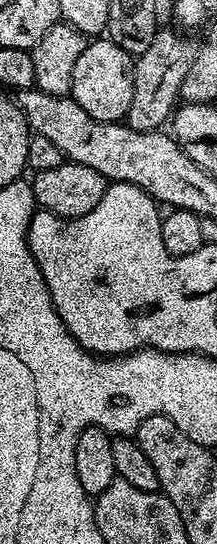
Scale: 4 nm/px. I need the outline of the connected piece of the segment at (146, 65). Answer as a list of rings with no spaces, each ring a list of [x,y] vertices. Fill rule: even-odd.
[[[159,28],[156,39],[148,46],[148,51],[133,58],[134,82],[132,83],[132,103],[128,107],[124,121],[131,129],[152,133],[163,128],[171,120],[182,95],[184,75],[192,68],[196,52],[195,42],[183,35],[177,28]]]

